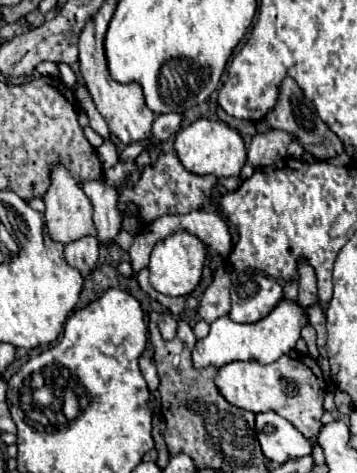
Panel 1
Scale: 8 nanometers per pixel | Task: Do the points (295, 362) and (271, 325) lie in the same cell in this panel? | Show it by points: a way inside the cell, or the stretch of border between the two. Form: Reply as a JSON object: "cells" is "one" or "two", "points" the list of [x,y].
{"cells":"two","points":[[219,369],[224,364],[235,361],[255,360],[260,362],[260,364],[271,364],[296,348]]}

